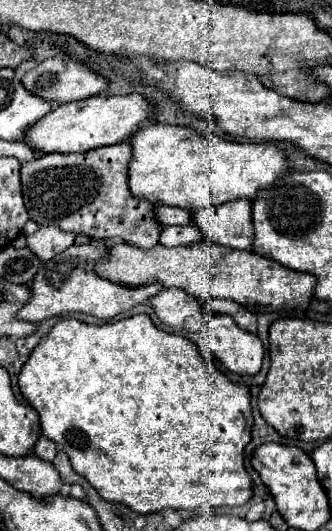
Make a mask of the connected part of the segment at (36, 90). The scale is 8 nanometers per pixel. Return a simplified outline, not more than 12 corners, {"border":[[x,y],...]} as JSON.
{"border":[[58,54],[32,68],[22,84],[64,104],[98,96],[108,82]]}

